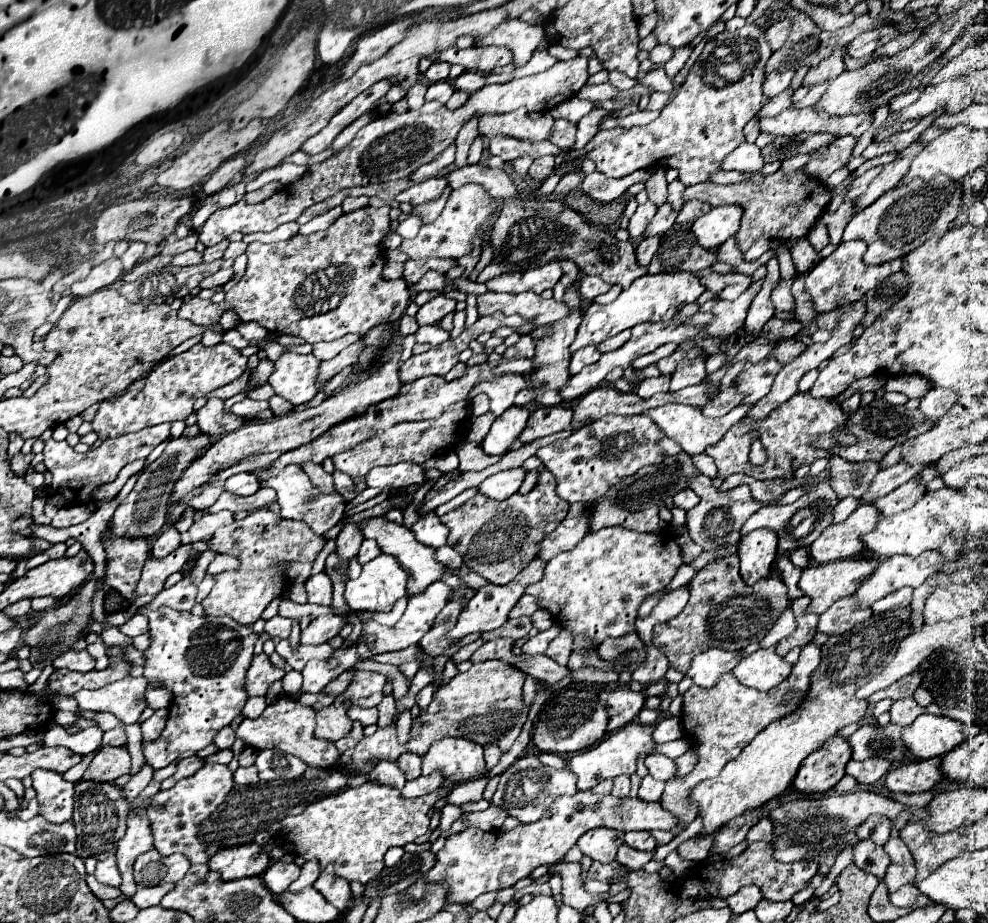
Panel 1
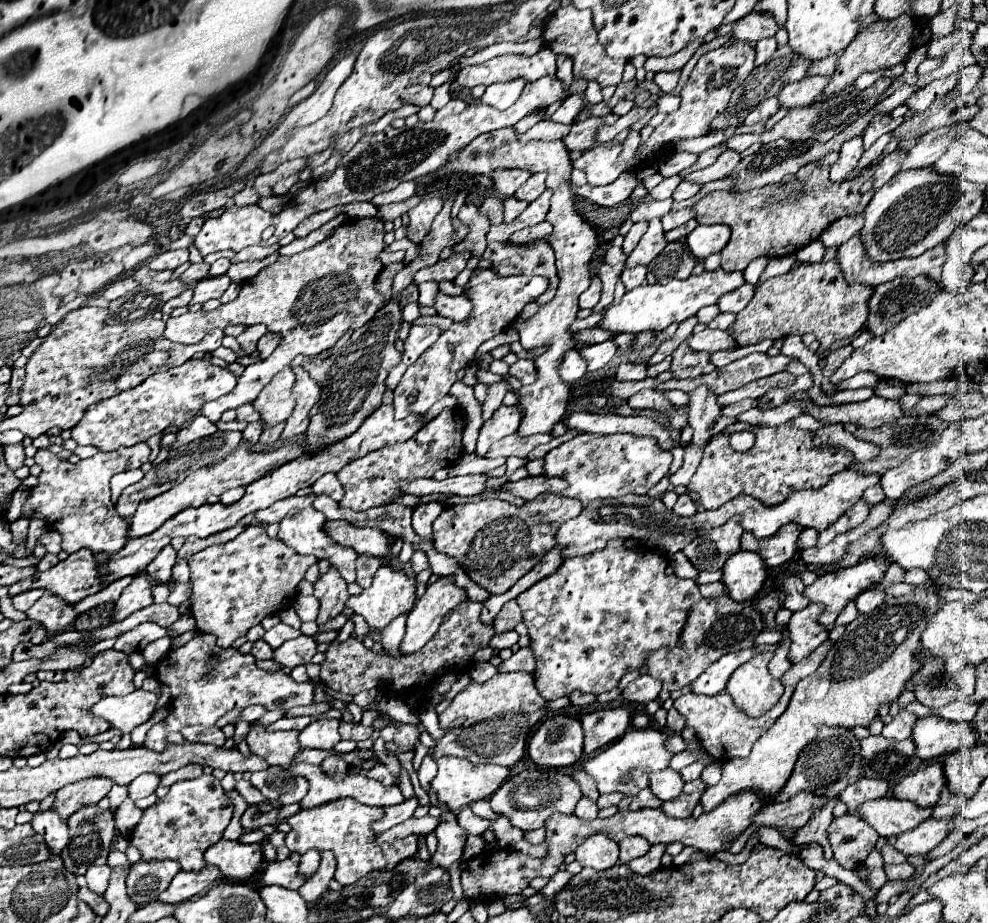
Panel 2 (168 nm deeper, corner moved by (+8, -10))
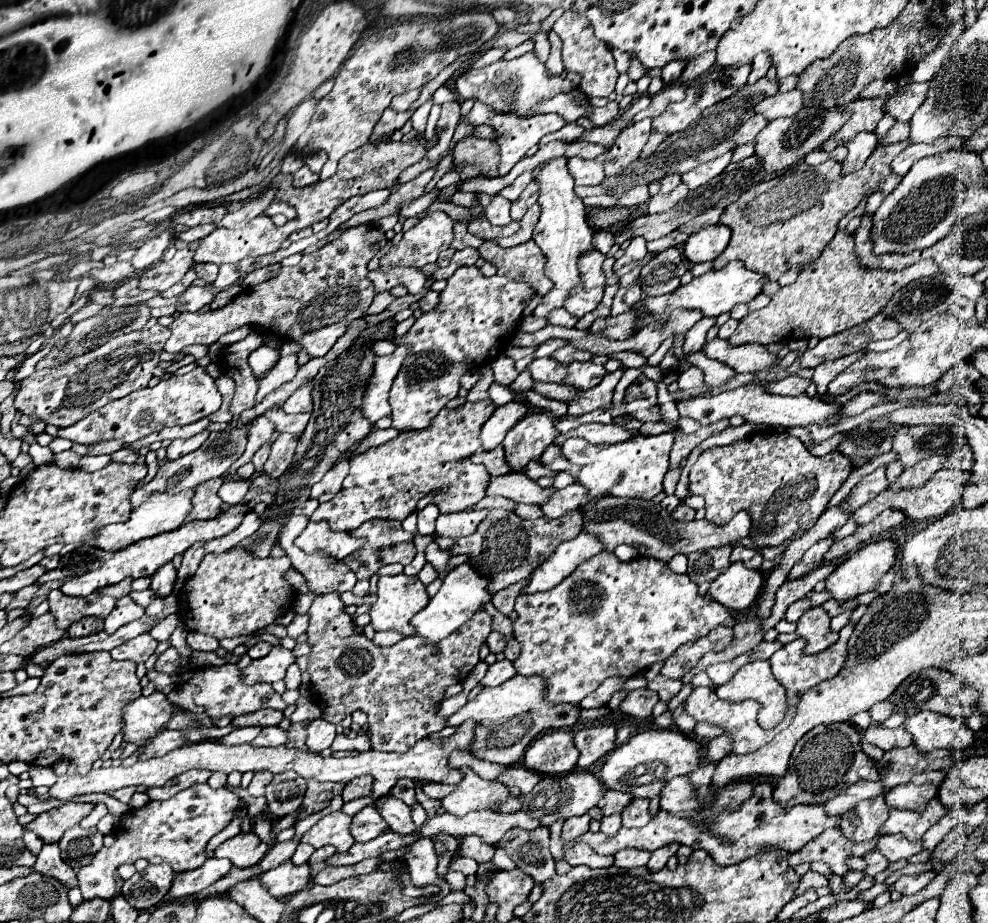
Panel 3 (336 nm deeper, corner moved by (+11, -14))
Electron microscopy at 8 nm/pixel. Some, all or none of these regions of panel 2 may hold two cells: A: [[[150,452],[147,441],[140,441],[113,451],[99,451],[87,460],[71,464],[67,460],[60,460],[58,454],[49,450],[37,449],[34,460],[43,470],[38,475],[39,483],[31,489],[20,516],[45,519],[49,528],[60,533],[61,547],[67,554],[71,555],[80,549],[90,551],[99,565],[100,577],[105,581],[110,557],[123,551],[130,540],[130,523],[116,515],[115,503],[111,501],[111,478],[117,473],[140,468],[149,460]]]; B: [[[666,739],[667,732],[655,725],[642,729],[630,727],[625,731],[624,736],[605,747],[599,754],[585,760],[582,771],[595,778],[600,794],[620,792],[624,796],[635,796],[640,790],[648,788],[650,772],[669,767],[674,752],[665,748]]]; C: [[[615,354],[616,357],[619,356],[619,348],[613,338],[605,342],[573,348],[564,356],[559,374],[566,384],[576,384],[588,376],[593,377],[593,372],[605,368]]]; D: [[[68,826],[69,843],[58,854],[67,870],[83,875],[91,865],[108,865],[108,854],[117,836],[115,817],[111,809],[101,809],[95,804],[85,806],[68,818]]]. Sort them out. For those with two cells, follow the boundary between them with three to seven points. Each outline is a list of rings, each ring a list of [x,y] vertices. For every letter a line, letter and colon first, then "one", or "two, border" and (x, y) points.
A: one
B: one
C: two, border (579, 347), (578, 351), (584, 359), (588, 375)
D: one

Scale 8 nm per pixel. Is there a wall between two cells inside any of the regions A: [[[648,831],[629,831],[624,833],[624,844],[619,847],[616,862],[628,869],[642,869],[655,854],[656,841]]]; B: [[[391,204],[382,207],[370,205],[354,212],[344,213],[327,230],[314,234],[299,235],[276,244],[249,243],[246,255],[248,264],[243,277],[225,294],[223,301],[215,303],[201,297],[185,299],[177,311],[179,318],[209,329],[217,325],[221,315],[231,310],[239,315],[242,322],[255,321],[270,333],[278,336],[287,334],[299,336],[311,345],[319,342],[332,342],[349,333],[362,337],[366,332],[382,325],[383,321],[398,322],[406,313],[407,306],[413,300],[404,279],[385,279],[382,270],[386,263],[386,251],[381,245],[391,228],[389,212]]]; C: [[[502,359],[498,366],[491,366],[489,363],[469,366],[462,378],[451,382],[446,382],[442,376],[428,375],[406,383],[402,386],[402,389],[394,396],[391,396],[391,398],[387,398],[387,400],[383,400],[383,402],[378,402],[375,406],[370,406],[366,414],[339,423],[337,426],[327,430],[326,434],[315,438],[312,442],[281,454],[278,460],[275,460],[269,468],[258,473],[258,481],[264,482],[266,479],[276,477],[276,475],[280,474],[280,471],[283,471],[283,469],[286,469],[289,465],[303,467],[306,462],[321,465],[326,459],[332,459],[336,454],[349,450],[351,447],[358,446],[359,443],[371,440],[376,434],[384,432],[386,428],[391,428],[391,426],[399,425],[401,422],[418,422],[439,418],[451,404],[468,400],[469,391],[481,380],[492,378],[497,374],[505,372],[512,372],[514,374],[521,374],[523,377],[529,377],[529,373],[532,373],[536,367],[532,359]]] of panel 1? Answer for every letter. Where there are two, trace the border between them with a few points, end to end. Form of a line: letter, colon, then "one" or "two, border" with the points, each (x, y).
A: two, border (624, 844), (626, 843), (635, 849), (643, 851), (654, 849)
B: one
C: one

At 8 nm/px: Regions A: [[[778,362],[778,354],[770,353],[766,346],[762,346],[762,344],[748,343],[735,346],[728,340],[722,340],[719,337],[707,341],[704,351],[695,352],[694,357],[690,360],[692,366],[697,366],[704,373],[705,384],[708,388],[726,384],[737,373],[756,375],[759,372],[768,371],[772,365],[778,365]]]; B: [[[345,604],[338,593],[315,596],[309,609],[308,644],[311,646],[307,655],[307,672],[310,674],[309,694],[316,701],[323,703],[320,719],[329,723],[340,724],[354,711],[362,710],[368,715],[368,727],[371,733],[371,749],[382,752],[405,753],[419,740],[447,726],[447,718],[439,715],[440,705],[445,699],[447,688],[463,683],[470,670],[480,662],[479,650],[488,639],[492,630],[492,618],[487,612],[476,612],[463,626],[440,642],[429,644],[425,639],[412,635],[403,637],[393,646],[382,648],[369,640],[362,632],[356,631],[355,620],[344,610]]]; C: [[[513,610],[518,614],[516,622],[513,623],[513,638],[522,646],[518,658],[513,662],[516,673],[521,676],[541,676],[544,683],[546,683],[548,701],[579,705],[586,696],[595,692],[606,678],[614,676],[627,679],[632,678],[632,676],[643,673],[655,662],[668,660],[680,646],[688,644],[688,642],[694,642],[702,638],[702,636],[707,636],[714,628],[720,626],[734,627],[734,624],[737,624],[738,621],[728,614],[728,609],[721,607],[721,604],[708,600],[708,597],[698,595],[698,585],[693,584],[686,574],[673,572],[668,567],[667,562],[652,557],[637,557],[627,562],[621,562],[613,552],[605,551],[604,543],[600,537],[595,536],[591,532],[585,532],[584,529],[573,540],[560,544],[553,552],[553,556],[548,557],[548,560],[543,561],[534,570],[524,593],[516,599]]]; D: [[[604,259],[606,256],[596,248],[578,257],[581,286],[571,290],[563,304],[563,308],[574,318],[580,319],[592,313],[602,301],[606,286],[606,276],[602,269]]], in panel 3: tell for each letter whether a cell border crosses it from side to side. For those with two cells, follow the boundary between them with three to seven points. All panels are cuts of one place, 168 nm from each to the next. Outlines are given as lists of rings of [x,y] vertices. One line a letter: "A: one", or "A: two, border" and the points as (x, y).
A: two, border (702, 352), (709, 357), (726, 363), (736, 373)
B: one
C: two, border (604, 551), (600, 551), (586, 559), (551, 588), (533, 593), (524, 592)
D: one

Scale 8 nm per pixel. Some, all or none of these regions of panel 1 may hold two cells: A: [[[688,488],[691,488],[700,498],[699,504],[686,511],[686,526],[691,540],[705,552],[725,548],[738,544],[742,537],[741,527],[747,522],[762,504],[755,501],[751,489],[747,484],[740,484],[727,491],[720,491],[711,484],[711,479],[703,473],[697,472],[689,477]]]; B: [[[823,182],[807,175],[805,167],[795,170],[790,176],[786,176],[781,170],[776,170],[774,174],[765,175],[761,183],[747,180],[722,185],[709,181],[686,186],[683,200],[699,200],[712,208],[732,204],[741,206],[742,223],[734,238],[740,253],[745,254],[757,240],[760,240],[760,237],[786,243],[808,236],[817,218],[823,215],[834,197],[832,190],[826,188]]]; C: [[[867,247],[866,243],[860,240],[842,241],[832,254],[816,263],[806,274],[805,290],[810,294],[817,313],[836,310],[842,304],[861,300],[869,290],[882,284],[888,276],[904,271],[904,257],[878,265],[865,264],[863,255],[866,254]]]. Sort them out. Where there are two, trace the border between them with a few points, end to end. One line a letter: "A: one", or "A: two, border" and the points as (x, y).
A: one
B: one
C: one

